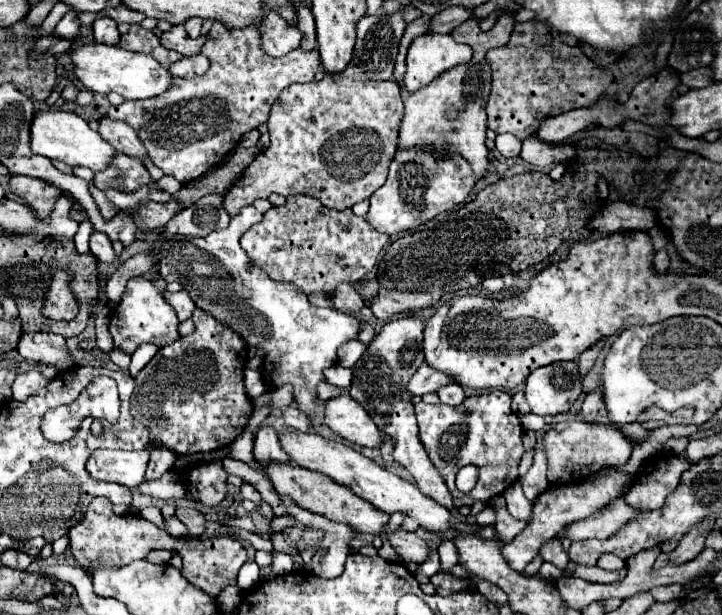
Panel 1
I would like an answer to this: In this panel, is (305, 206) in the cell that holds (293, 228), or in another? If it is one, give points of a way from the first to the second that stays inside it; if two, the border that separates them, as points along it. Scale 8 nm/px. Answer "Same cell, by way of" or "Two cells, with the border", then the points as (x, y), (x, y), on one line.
Same cell, by way of (290, 226)

